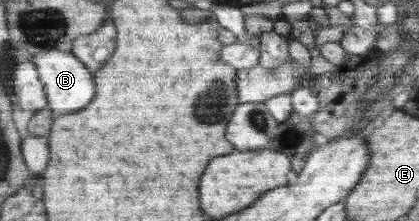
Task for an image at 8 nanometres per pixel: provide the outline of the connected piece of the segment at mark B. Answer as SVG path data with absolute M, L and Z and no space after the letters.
M43 49L39 55L33 55L30 63L35 64L39 80L45 86L45 94L48 99L48 108L57 115L61 113L75 113L89 105L89 101L95 97L95 83L86 64L81 63L77 56L71 52L58 49Z

